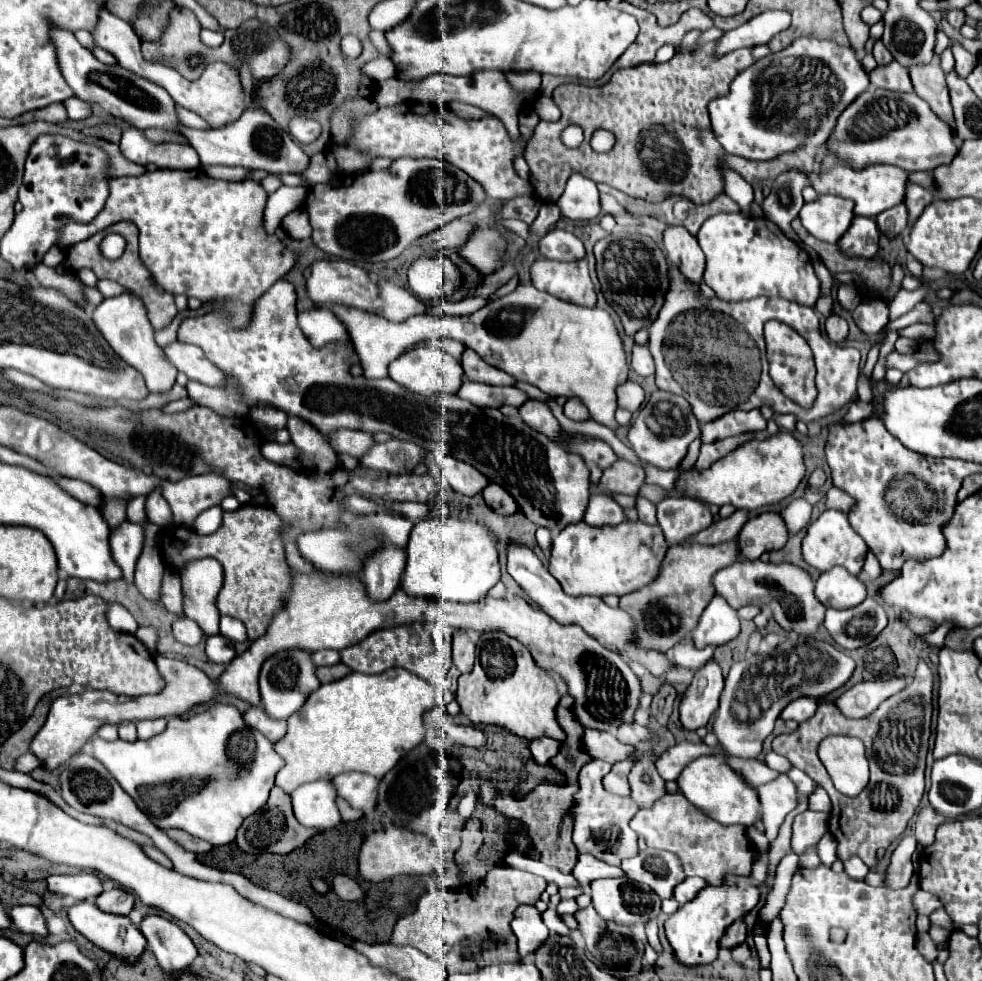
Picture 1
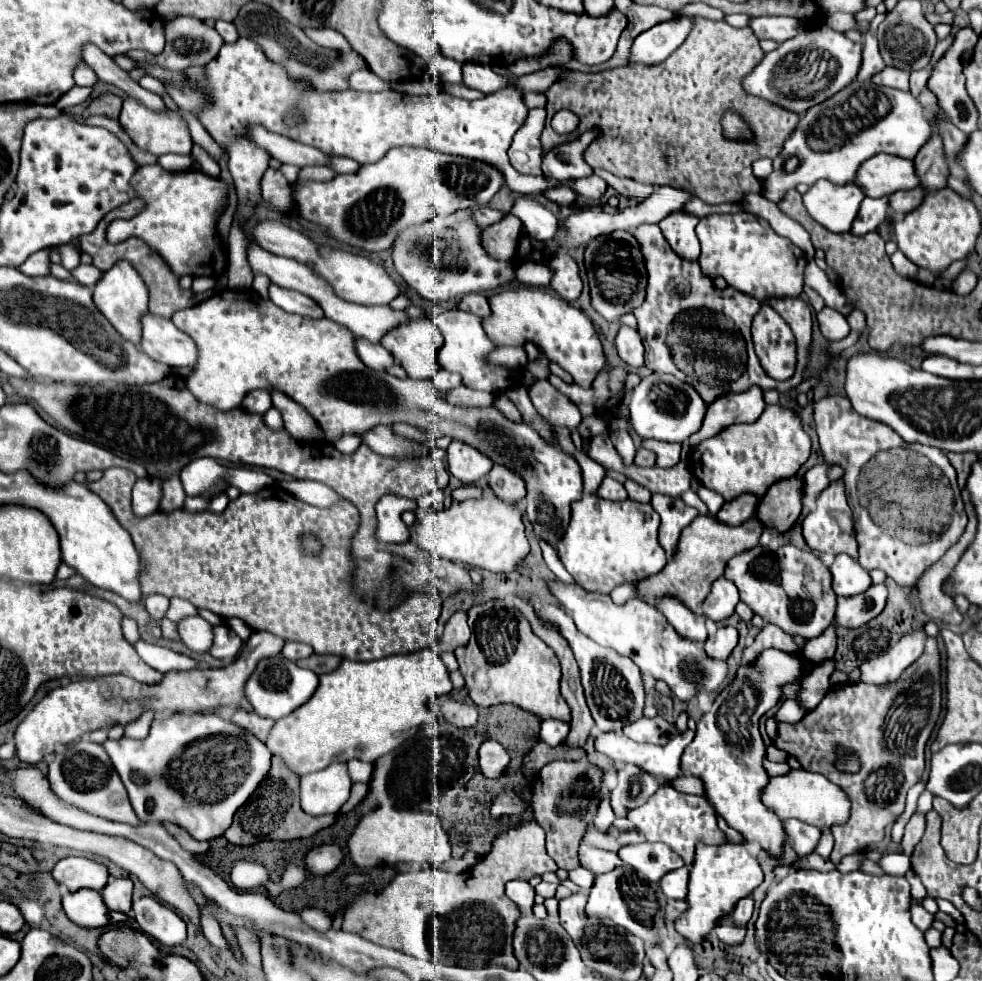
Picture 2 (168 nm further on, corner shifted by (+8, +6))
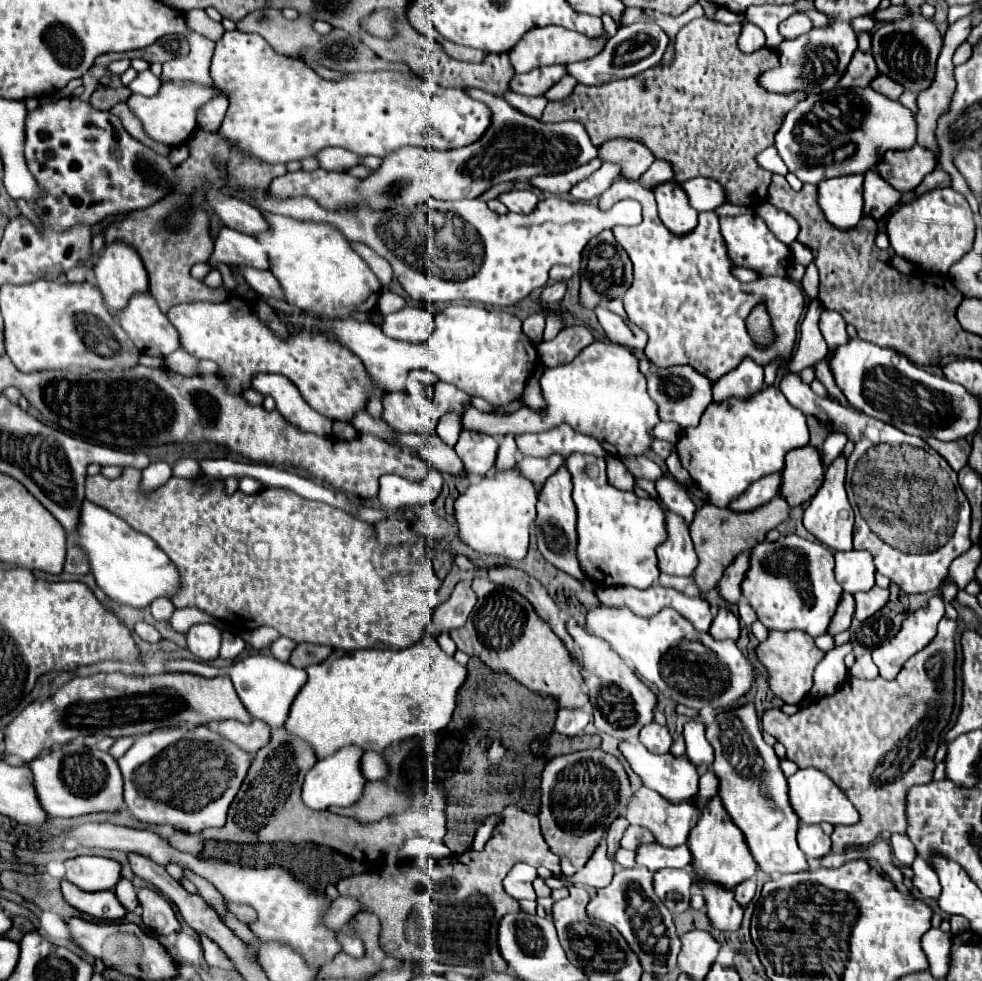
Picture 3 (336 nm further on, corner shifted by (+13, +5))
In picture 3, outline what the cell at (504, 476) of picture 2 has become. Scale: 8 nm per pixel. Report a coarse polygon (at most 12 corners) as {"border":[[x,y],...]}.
{"border":[[561,455],[545,459],[523,457],[515,469],[535,485],[555,473],[565,459]]}

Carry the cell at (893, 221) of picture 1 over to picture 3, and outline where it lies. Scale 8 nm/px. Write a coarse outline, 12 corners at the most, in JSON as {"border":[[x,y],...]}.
{"border":[[941,167],[931,171],[915,195],[923,195],[937,187],[949,187],[951,179]]}

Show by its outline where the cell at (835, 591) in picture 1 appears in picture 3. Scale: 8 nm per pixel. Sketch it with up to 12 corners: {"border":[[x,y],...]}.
{"border":[[867,551],[835,553],[835,579],[847,593],[875,585]]}

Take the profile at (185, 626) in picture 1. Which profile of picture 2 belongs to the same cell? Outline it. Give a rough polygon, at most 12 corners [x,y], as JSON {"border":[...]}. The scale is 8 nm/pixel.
{"border":[[200,616],[178,624],[180,640],[204,654],[212,646],[212,626]]}

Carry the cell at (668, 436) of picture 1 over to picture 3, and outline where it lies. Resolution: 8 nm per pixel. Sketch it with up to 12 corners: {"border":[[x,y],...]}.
{"border":[[687,365],[653,369],[647,393],[661,421],[699,423],[711,381]]}

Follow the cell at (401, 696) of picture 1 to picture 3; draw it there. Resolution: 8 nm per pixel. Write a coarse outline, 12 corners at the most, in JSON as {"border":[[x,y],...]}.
{"border":[[433,635],[333,651],[283,729],[317,759],[443,729],[467,669]]}

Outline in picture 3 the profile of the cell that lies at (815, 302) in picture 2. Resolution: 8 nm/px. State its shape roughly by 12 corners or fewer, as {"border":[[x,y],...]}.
{"border":[[811,263],[805,271],[801,287],[805,295],[817,299],[817,267]]}

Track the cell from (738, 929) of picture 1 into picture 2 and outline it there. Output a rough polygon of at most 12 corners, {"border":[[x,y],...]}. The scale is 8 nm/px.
{"border":[[752,896],[736,902],[730,912],[738,926],[746,926],[752,916],[754,900]]}

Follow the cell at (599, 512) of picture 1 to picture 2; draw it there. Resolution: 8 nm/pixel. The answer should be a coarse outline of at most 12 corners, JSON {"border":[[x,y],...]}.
{"border":[[606,478],[598,494],[608,500],[626,500],[622,482]]}

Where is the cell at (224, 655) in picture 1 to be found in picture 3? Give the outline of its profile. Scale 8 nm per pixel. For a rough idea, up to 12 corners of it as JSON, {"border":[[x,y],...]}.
{"border":[[223,631],[221,659],[235,659],[245,647],[245,641]]}

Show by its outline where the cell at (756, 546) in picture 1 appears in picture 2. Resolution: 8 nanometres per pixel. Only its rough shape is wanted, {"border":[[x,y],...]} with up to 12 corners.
{"border":[[802,476],[778,480],[760,498],[766,526],[790,530],[802,512]]}

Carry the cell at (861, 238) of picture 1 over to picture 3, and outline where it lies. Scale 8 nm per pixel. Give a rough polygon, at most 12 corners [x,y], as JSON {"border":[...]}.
{"border":[[873,169],[865,173],[863,215],[879,221],[901,193]]}

